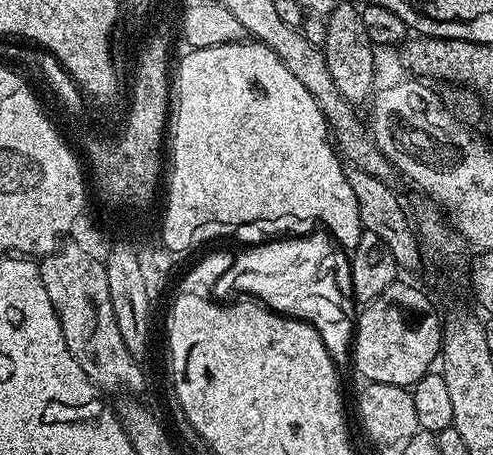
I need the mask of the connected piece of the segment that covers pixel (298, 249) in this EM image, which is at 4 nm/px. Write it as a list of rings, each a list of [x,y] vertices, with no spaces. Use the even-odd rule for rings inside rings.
[[[315,231],[308,236],[285,236],[263,241],[240,251],[228,269],[228,285],[234,292],[240,293],[236,295],[251,295],[259,304],[267,305],[276,313],[305,321],[318,331],[326,351],[337,366],[347,366],[352,360],[354,313],[348,310],[349,298],[346,293],[344,298],[340,290],[335,240],[327,232]]]

